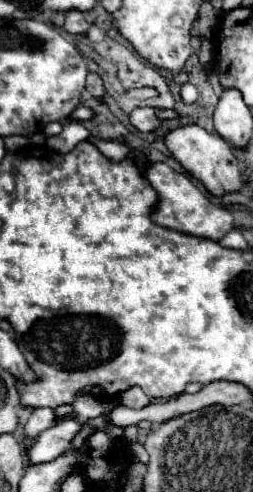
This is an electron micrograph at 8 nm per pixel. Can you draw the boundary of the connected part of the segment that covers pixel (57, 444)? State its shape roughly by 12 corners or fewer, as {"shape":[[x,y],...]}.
{"shape":[[78,420],[40,432],[26,456],[42,464],[70,450]]}

